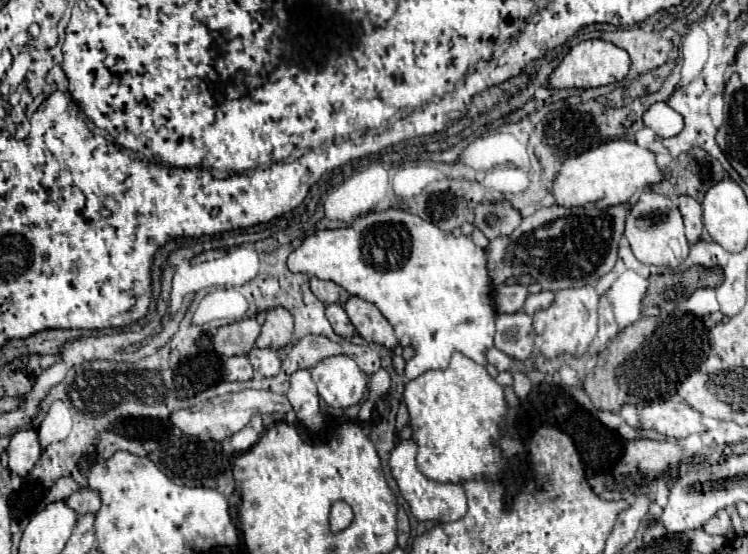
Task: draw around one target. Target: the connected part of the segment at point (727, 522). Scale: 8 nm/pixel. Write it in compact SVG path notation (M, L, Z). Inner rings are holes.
M725 510L717 512L717 514L703 526L703 530L705 530L707 534L725 536L725 534L731 530L731 518L729 518L729 514L727 514Z

